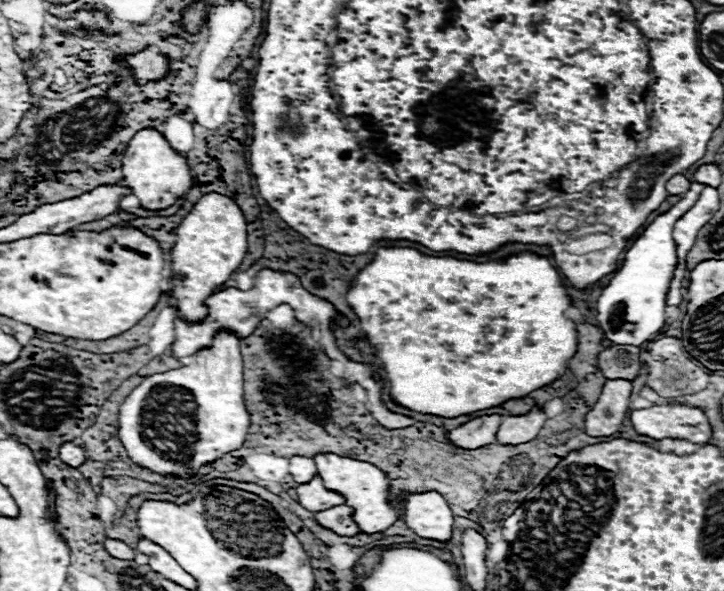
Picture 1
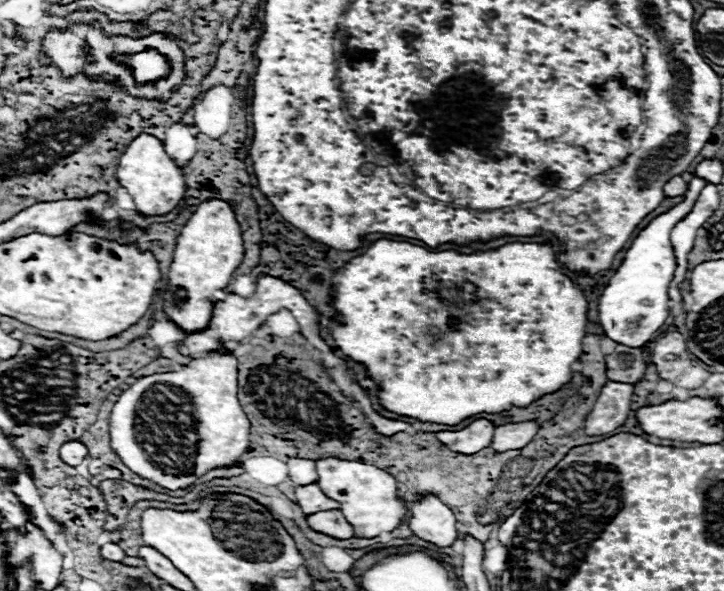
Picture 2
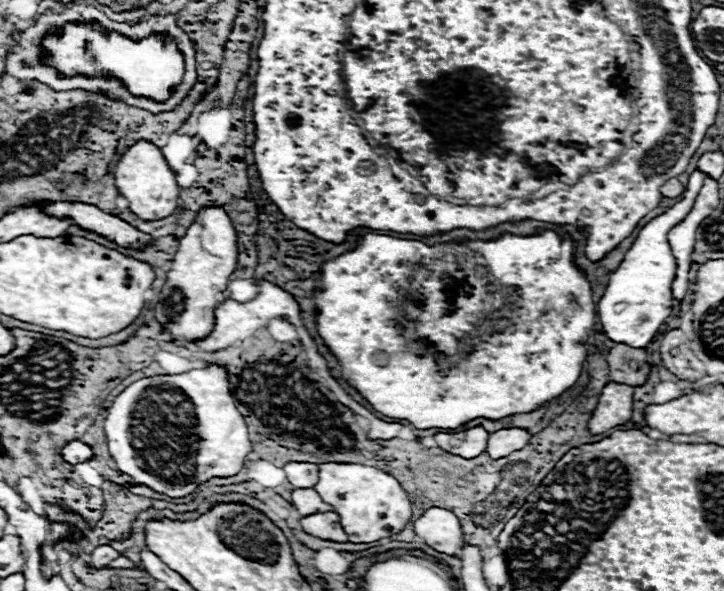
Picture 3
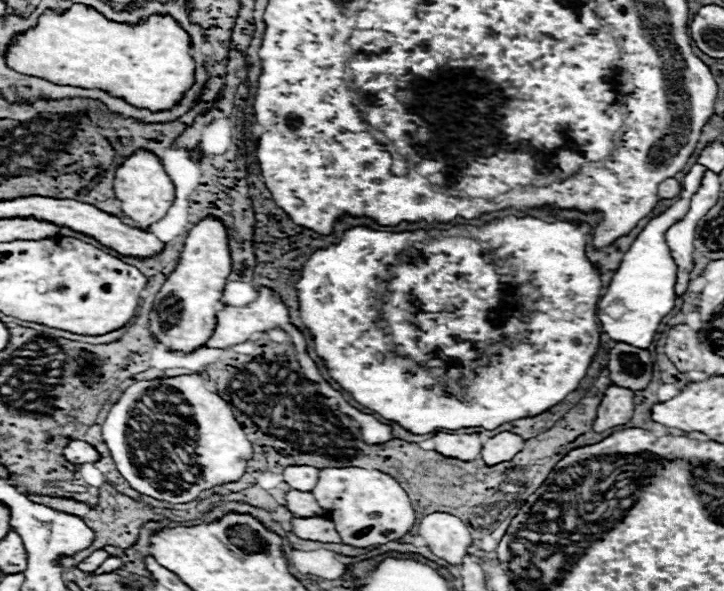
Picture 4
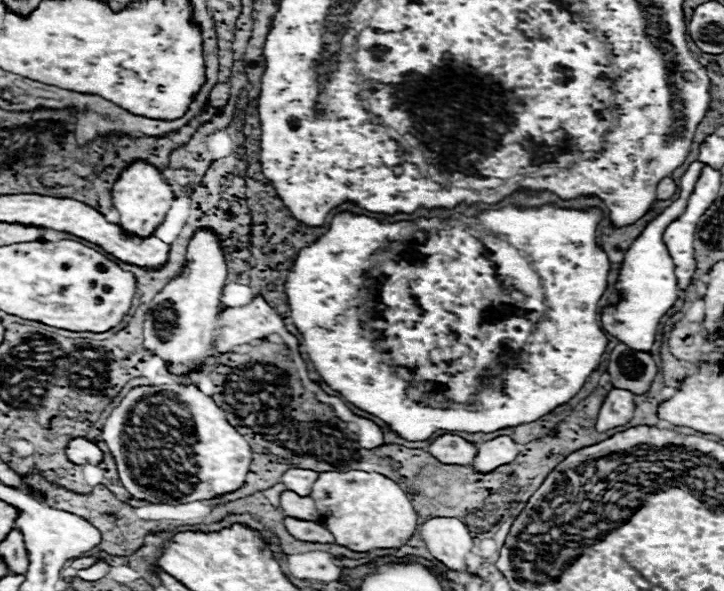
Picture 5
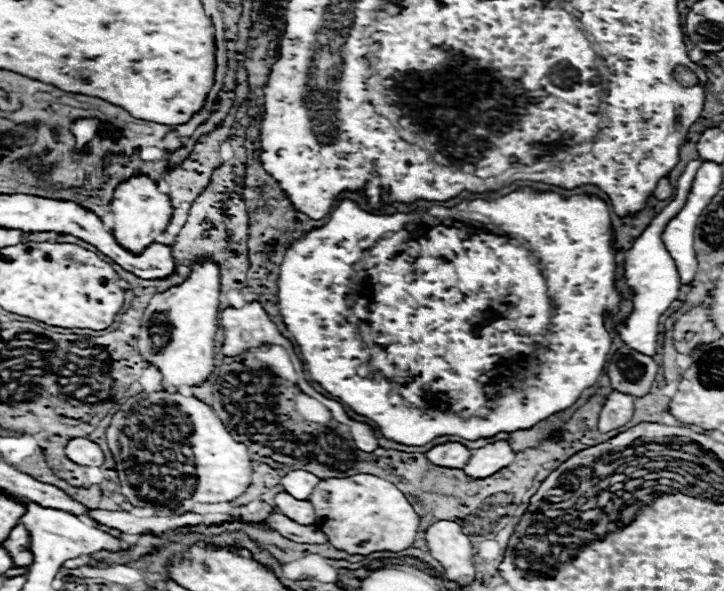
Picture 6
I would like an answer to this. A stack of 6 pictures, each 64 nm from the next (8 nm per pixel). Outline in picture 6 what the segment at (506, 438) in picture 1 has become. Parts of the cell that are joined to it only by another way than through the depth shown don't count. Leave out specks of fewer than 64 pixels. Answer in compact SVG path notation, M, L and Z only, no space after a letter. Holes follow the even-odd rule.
M500 440L494 444L488 444L484 448L474 450L472 458L466 462L466 466L462 468L468 478L488 478L492 474L496 474L496 470L510 466L510 462L514 460L514 452L508 446L508 442Z

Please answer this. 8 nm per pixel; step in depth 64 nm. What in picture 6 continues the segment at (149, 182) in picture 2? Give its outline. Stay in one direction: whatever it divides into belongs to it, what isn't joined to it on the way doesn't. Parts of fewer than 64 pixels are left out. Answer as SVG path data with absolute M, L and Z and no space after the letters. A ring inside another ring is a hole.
M132 176L114 190L112 214L114 214L114 238L120 242L120 246L130 250L132 254L138 254L144 252L156 240L156 236L160 236L166 230L172 206L170 198L160 194L158 186L148 176Z

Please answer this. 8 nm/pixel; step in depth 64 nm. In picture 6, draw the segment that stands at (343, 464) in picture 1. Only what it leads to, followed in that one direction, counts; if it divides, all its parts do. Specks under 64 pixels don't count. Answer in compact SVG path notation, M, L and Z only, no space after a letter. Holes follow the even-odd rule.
M372 474L320 480L308 498L316 510L316 526L336 550L368 556L372 552L402 552L410 548L418 534L420 518L406 496L392 484Z

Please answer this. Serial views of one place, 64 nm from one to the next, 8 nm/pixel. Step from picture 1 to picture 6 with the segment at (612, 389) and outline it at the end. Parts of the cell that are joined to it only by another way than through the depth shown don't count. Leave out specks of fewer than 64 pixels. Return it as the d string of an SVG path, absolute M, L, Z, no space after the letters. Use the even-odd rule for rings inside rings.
M612 392L602 406L598 418L598 430L610 432L614 428L620 428L632 418L632 414L634 414L634 398L630 394Z

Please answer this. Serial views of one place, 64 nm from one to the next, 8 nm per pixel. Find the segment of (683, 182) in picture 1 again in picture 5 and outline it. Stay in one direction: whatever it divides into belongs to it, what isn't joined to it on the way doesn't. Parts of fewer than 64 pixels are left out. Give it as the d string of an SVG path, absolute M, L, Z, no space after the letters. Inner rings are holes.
M664 178L664 180L658 182L658 190L656 190L656 196L658 198L668 200L668 198L674 196L674 192L676 192L676 184L674 184L672 178Z

